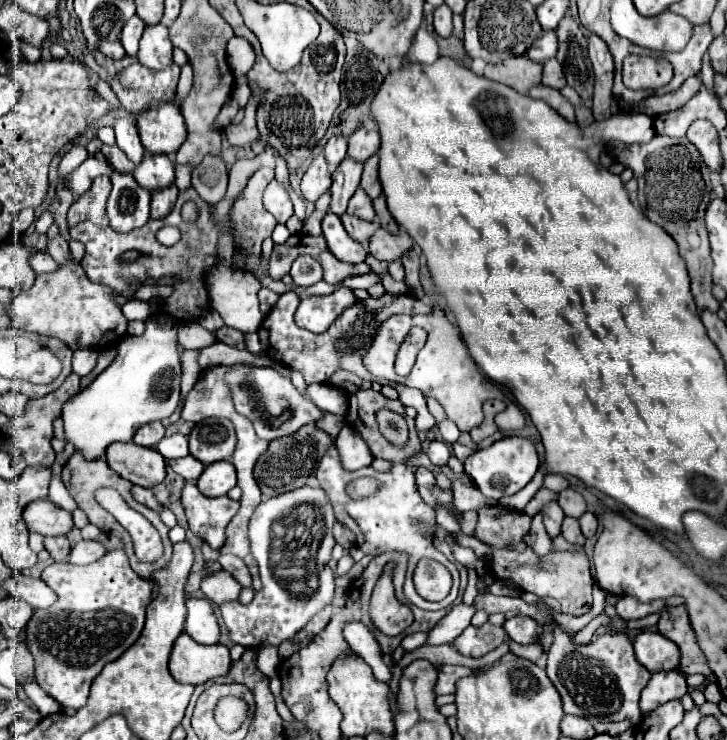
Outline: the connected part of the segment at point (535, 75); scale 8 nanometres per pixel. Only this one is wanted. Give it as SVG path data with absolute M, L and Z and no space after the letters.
M510 56L510 60L488 64L484 76L488 80L506 84L520 94L526 94L534 84L542 80L542 64L532 62L528 56Z

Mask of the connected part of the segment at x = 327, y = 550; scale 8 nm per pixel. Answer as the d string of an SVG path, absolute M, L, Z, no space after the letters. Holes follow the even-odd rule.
M300 486L258 504L250 518L250 544L264 586L248 606L242 606L238 600L220 606L222 620L230 630L230 640L234 644L246 648L264 648L270 644L280 646L306 626L308 618L316 614L316 608L324 608L332 602L334 572L328 562L336 544L332 536L334 524L336 516L332 504L326 492L318 486ZM278 520L292 522L292 532L286 526L284 538L278 538L272 532L272 524Z

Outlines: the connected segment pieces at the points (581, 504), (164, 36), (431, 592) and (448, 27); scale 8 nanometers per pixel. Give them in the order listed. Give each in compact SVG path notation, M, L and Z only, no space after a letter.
M574 488L562 490L562 492L558 494L558 504L562 506L564 514L566 514L566 516L572 516L572 518L580 518L580 516L588 510L584 496L578 494Z
M164 24L146 26L142 40L140 40L140 52L138 62L152 70L168 68L172 62L172 42L168 38L168 28Z
M420 560L414 570L414 586L426 600L442 600L452 588L452 576L434 560Z
M446 4L434 10L434 30L442 38L448 38L452 34L452 10Z

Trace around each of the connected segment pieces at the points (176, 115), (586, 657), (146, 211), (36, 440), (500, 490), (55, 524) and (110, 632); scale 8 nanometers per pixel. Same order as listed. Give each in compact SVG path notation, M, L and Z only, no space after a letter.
M174 102L146 108L136 116L136 126L148 154L174 154L186 140L186 126Z
M554 626L554 644L548 650L548 678L558 688L564 700L564 712L584 716L592 724L596 722L640 722L642 714L638 708L640 692L650 680L650 672L634 656L632 642L626 632L606 632L594 636L590 644L578 646L572 636Z
M112 172L112 192L106 202L106 214L114 232L142 228L150 220L150 192L138 188L132 174Z
M70 374L64 384L52 392L50 396L44 396L44 398L36 398L36 400L28 400L26 402L26 410L22 416L16 416L10 420L10 426L2 430L2 436L6 440L6 450L12 454L12 456L18 456L26 462L26 466L42 466L42 468L48 468L52 466L54 462L54 450L50 446L50 440L52 440L52 422L54 418L58 418L62 414L62 404L74 396L76 392L80 392L80 376L78 374Z
M520 436L502 438L488 448L476 450L464 462L466 474L472 478L472 482L476 482L480 492L492 500L500 500L504 496L512 496L518 490L522 490L534 478L538 468L540 468L540 460L536 446L528 438L520 438Z
M48 498L28 504L24 510L24 522L30 532L40 536L66 536L74 526L72 514L58 508Z
M110 550L98 562L88 566L54 562L42 572L42 580L56 592L58 600L46 610L34 610L26 626L26 646L36 662L36 682L62 708L80 710L88 700L90 684L100 674L100 670L108 662L122 656L138 640L144 628L146 606L152 600L152 590L156 582L140 578L130 568L124 550Z

